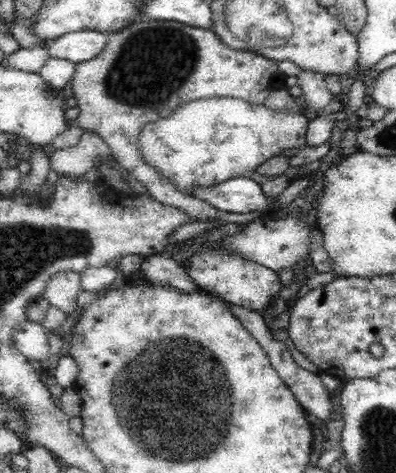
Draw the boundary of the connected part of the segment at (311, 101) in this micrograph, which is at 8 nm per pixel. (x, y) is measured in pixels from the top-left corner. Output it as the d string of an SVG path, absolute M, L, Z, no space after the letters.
M311 70L300 72L298 86L302 89L303 97L308 105L307 109L313 110L316 115L324 112L329 103L334 100L334 95L329 91L325 78Z

